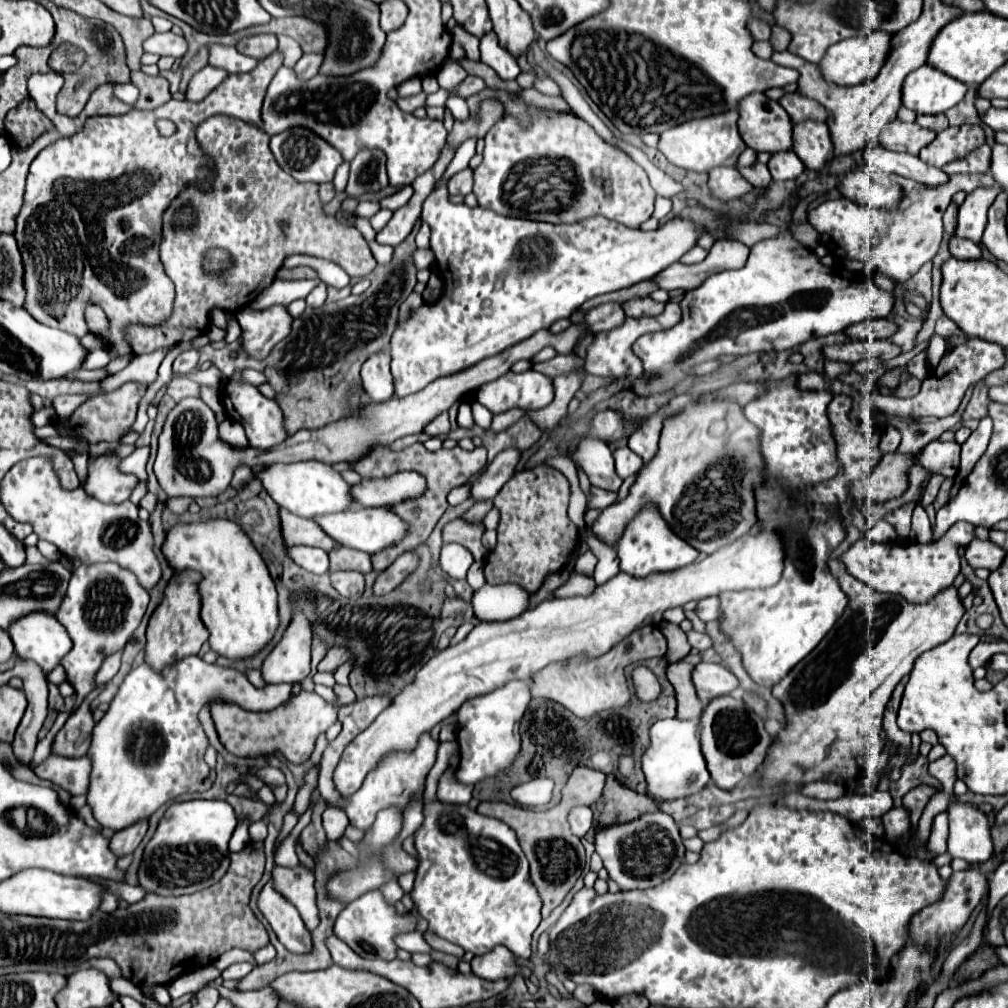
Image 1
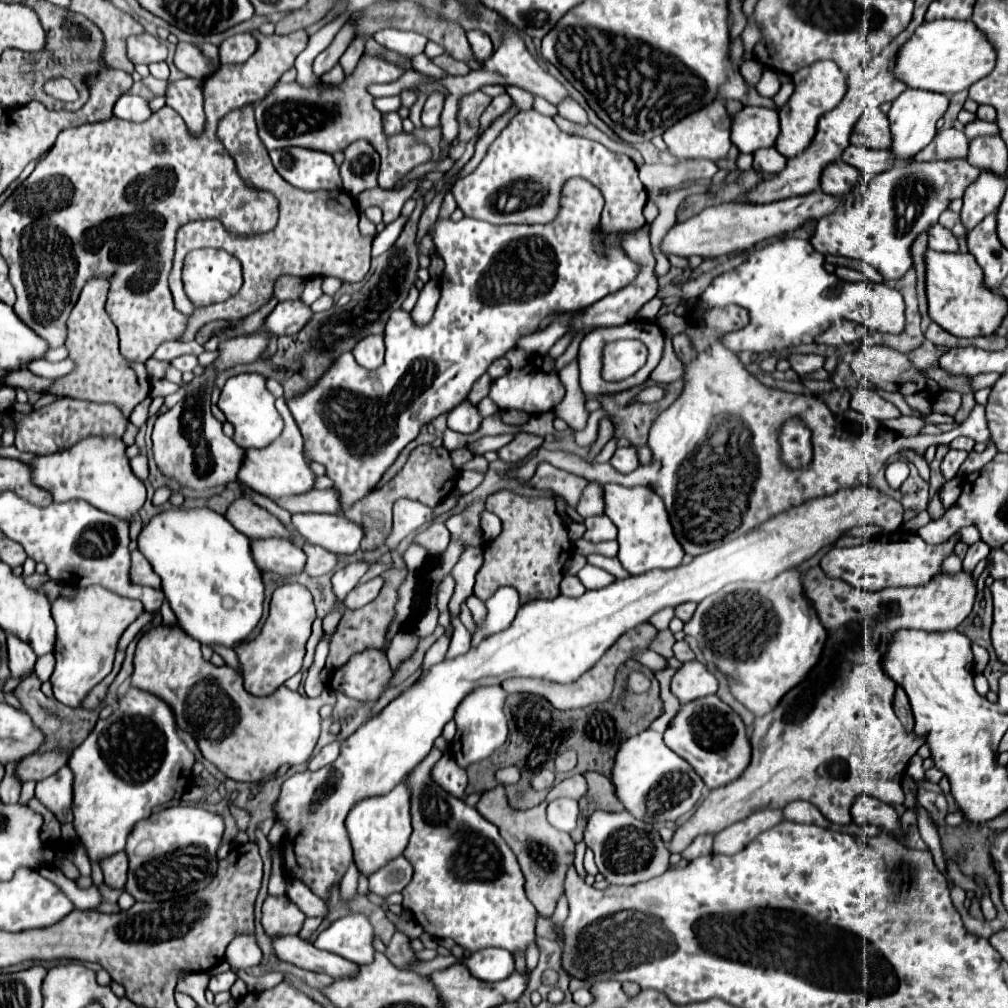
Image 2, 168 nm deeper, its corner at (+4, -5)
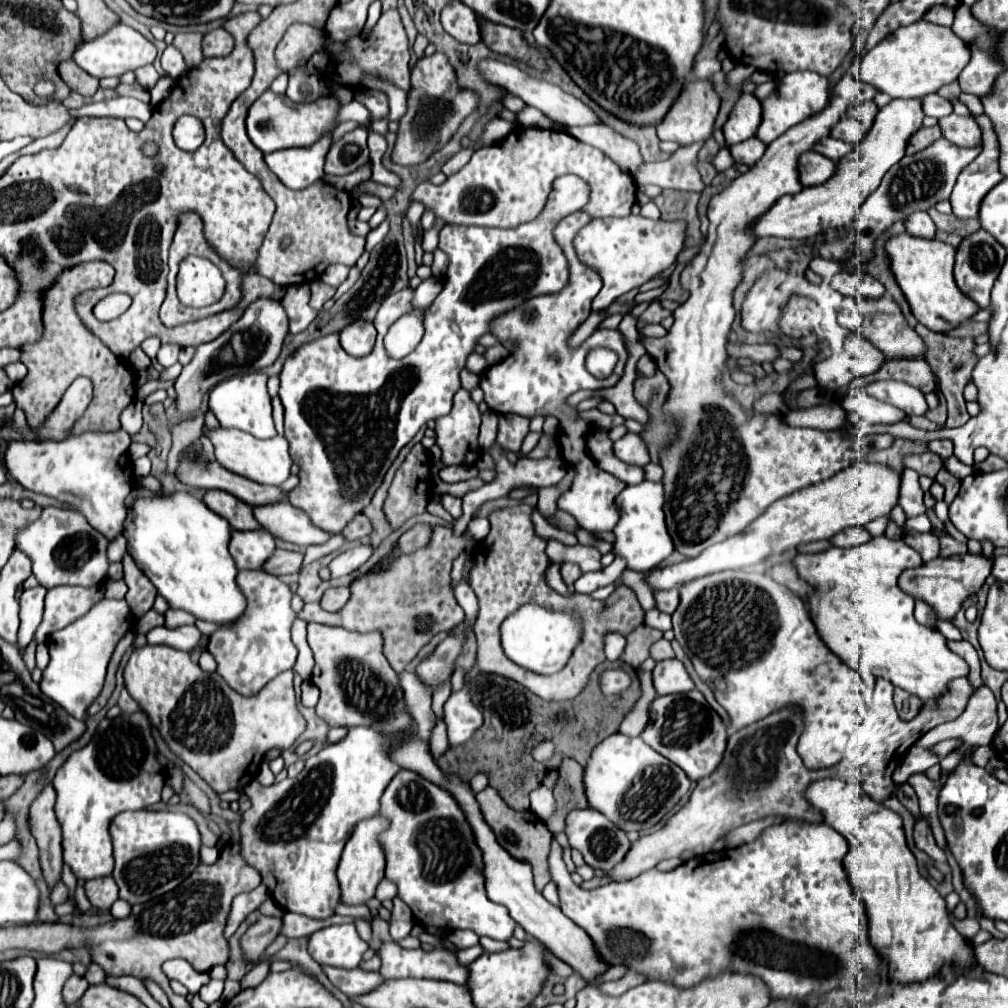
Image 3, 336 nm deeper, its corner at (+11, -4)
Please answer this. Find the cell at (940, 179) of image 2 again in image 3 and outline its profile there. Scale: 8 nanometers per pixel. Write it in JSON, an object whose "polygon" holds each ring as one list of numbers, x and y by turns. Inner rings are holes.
{"polygon":[[942,137,940,141,928,145,928,149,922,149,920,153,904,155,894,167,888,169,880,187,860,207,858,219,854,221,856,233,850,233,840,239,832,239,820,245,816,253,824,259,848,259,850,255,860,251,864,259,870,259,876,237,884,229,888,229,894,221,906,219,912,211,926,211,934,207,938,201,948,199,956,183,956,177,970,161,974,161,980,155,980,151,982,151,982,145,980,149,960,149,958,145,952,145,948,139]]}

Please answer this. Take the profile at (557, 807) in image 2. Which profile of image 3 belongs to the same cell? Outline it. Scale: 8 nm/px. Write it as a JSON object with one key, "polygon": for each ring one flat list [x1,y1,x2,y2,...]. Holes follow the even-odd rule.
{"polygon":[[538,785,532,793,530,793,530,811,536,813,540,819,548,819,554,809,556,809,556,803,554,803,554,795,552,795,552,789,548,789,546,785]]}

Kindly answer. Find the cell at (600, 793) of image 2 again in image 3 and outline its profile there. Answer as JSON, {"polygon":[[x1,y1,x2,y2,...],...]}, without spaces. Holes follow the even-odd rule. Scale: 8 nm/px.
{"polygon":[[564,757,558,773,560,775,554,785,556,813,546,821,546,825,552,833,560,833,564,829,564,817,568,811,588,807,588,801,584,795,584,785,582,785,582,765,578,765,574,759]]}

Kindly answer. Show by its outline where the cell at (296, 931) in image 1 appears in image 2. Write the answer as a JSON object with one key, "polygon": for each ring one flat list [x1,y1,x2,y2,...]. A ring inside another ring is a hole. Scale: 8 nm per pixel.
{"polygon":[[297,934,273,938,273,950,275,950,275,956,283,962,295,964,303,970,325,972,331,978,345,978,345,976,355,974,355,970,357,970,357,964,353,964,337,954,317,950,311,942,299,938]]}

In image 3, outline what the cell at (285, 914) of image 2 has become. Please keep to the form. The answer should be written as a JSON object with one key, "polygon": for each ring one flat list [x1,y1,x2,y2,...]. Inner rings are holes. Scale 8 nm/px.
{"polygon":[[262,917,258,923,250,925,248,931,242,935,242,955,244,961,254,963,260,959,264,949,276,939,282,921,274,917]]}

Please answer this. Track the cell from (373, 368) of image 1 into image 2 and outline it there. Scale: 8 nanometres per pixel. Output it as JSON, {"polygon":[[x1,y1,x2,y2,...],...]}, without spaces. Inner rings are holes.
{"polygon":[[367,336,353,348,353,356,365,370,377,370,383,364,385,346,383,336]]}

